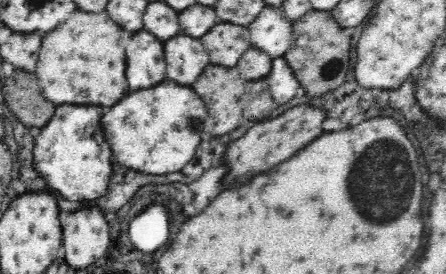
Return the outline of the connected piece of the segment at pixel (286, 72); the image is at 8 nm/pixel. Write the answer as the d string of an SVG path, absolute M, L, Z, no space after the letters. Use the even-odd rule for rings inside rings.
M282 57L277 58L277 62L273 62L273 70L271 70L269 78L267 78L267 84L271 88L273 100L278 105L291 102L301 90L299 81L295 79L291 67L287 65L287 62Z

